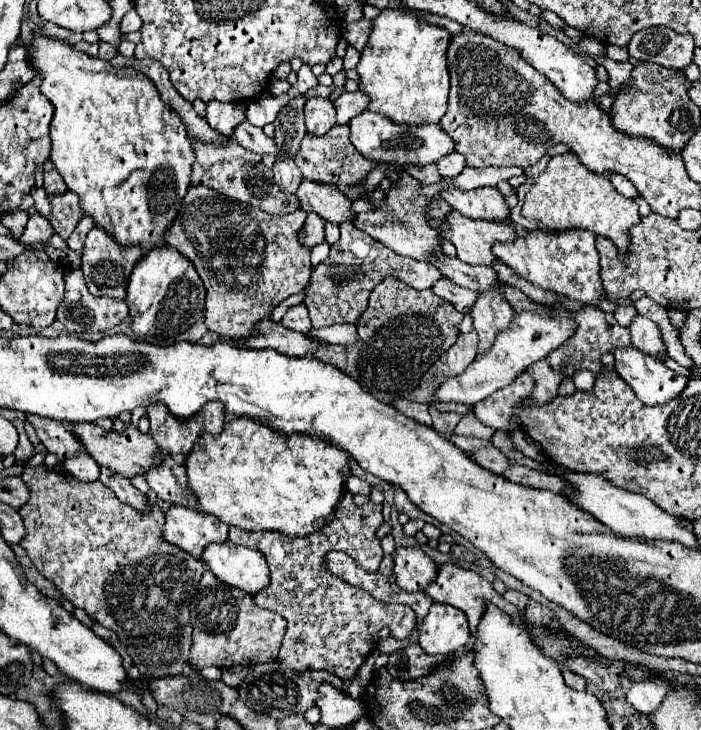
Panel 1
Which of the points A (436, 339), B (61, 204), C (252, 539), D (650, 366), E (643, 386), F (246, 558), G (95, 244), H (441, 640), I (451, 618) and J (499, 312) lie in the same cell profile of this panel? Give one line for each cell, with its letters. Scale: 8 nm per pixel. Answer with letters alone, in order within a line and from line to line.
A
B
C
D E
F
G
H I
J

